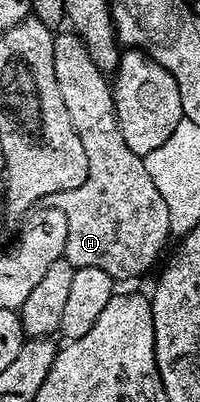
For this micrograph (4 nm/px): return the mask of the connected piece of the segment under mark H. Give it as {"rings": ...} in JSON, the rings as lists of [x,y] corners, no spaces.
{"rings":[[[72,30],[58,31],[53,38],[53,58],[59,94],[67,106],[67,114],[71,114],[71,126],[75,126],[75,134],[79,134],[79,142],[83,142],[83,150],[87,154],[87,182],[83,182],[83,186],[75,186],[75,190],[56,192],[51,198],[52,207],[63,210],[63,218],[67,218],[64,259],[72,268],[95,266],[117,282],[133,280],[156,262],[157,255],[165,248],[165,239],[170,239],[167,202],[163,202],[159,190],[155,190],[155,182],[151,182],[151,174],[147,174],[144,159],[137,156],[127,142],[123,142],[110,81],[85,49],[81,37]]]}

